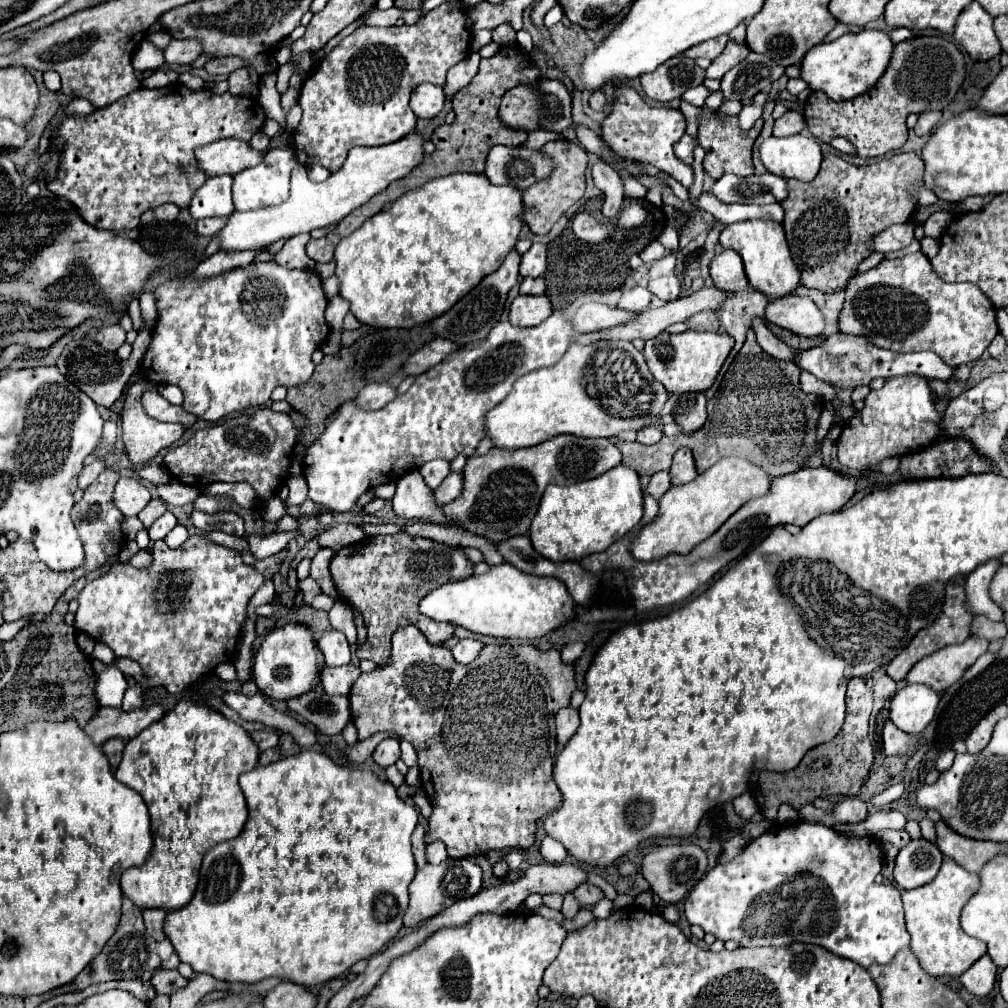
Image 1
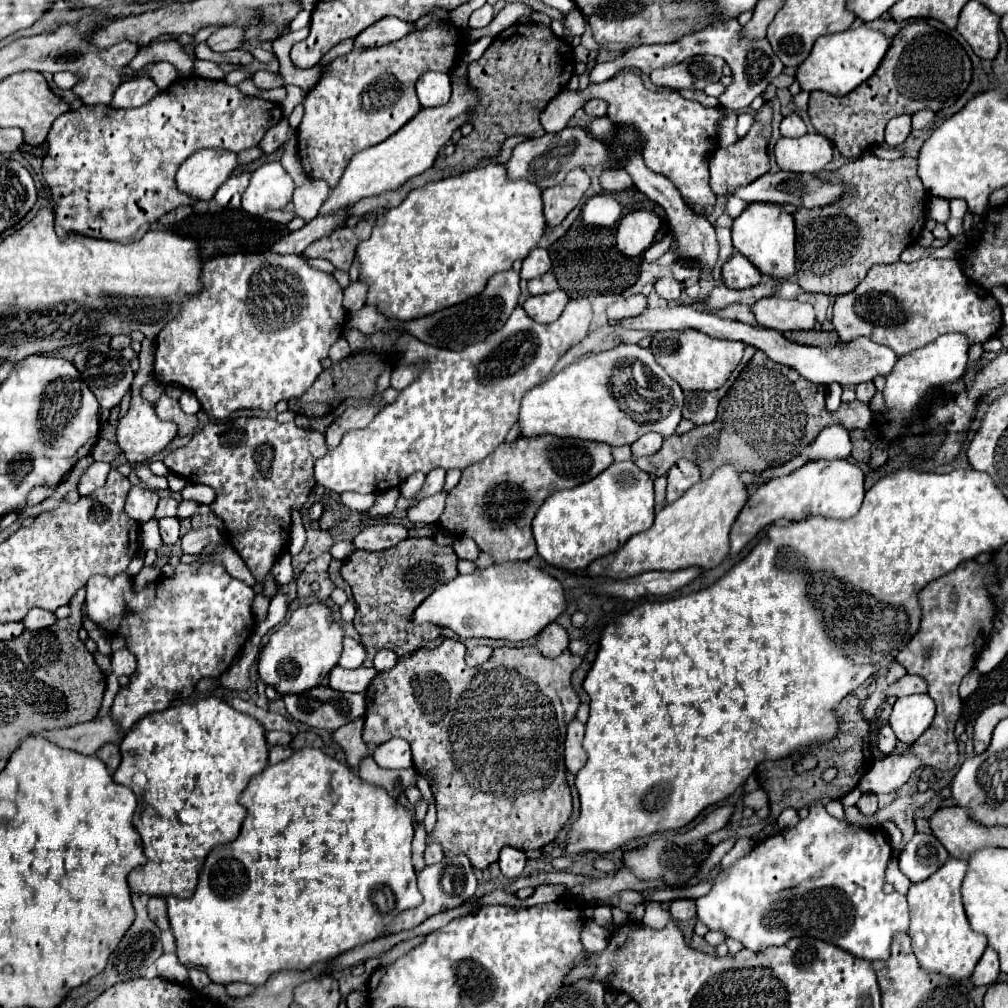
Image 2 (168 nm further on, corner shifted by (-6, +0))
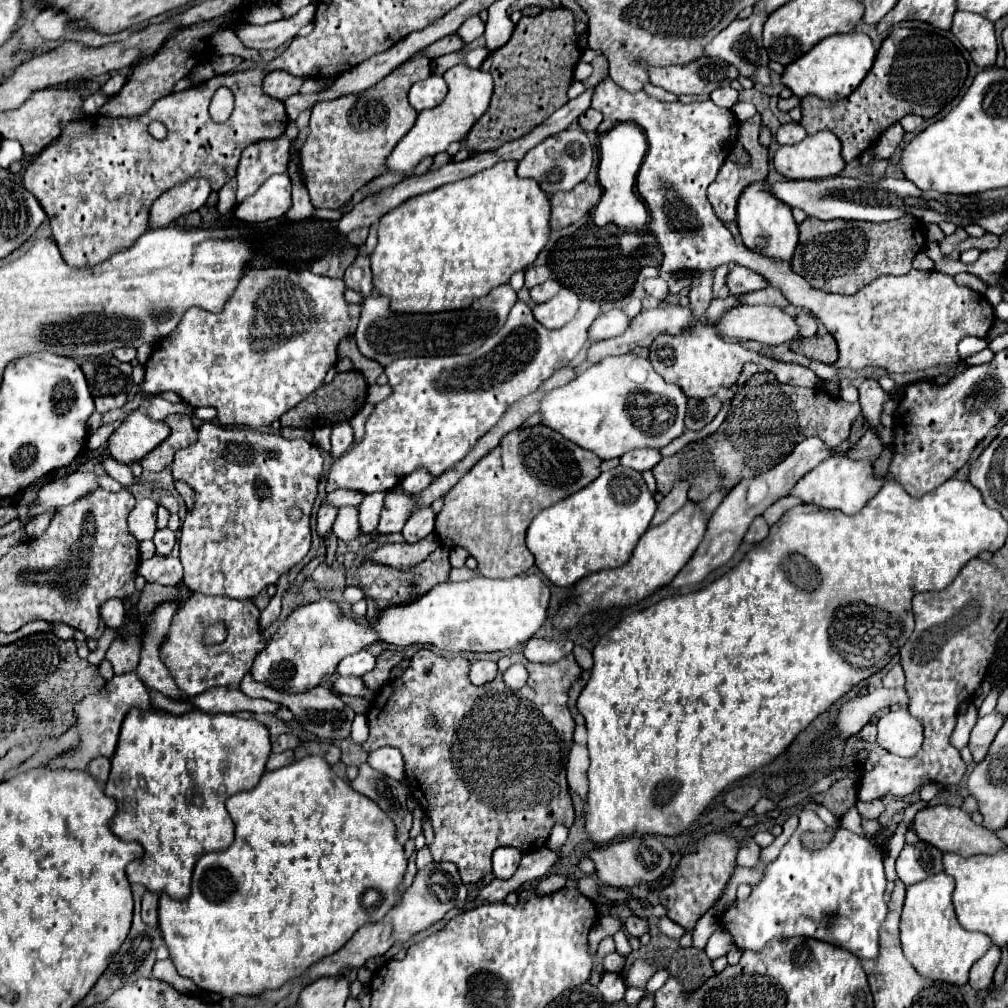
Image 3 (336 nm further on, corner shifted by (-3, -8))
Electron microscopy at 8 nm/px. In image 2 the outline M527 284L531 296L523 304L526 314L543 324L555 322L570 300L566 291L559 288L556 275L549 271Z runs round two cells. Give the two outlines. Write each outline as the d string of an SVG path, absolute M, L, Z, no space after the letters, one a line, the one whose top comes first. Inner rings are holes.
M549 271L527 282L531 295L549 294L559 287L556 275Z
M557 288L549 294L531 295L523 304L526 314L540 323L546 324L555 322L562 315L567 304L569 296L562 288Z

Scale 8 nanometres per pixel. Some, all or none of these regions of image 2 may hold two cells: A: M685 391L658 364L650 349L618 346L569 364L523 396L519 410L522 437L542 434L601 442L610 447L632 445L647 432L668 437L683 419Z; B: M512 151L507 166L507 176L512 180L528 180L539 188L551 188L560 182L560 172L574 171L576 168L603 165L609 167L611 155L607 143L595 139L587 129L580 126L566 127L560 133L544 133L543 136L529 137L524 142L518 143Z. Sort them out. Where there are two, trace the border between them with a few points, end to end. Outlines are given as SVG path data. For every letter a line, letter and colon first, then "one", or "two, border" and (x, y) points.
A: one
B: one

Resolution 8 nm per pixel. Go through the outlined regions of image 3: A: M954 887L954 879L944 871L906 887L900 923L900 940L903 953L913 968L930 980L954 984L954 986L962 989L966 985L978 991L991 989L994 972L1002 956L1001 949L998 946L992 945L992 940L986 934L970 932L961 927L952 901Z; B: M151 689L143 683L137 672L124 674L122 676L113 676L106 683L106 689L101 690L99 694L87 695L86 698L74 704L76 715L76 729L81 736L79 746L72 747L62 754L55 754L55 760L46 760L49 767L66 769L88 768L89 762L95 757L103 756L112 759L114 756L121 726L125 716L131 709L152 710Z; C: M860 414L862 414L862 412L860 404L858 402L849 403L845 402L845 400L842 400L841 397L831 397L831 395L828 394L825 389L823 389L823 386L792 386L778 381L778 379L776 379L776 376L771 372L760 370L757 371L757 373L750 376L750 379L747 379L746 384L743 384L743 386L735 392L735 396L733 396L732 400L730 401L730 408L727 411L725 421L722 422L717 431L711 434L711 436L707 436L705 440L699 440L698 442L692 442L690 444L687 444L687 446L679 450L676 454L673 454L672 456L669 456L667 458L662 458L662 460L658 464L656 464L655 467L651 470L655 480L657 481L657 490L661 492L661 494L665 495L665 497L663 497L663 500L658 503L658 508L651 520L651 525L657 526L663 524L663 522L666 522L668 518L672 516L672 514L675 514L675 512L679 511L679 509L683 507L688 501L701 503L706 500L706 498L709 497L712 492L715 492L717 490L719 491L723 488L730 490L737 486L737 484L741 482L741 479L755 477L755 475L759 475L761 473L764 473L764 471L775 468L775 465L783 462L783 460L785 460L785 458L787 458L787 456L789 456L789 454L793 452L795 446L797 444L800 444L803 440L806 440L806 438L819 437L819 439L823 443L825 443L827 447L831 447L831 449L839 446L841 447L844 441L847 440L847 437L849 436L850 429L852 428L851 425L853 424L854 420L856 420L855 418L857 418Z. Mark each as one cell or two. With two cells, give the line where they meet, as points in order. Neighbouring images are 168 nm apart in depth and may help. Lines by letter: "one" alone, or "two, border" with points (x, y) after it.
A: two, border (991, 944), (969, 969), (968, 984)
B: one
C: two, border (666, 495), (673, 483), (679, 477), (683, 477), (689, 485), (687, 492), (689, 500)

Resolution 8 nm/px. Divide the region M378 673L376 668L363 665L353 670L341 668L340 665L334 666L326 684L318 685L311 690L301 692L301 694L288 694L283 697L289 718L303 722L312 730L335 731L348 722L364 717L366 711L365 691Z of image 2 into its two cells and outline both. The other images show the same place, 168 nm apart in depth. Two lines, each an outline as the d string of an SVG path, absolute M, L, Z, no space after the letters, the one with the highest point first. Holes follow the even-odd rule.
M336 665L330 672L327 684L329 688L338 692L365 693L378 673L374 667L362 665L360 668L350 670Z
M327 683L318 685L306 692L301 692L301 694L285 695L283 701L289 713L289 718L294 721L303 722L308 727L311 727L312 730L316 731L320 731L321 729L328 731L338 730L344 724L364 717L366 711L365 693L338 692L329 688Z

